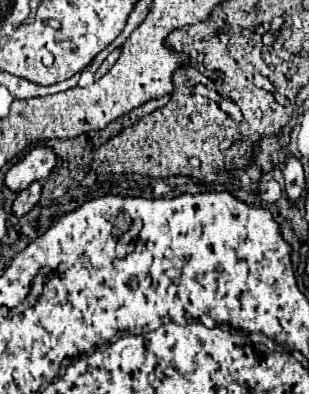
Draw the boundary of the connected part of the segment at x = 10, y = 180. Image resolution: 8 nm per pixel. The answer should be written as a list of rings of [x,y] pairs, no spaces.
[[[35,147],[7,171],[5,187],[11,191],[23,191],[33,181],[47,179],[53,167],[55,167],[55,153],[49,147]]]

